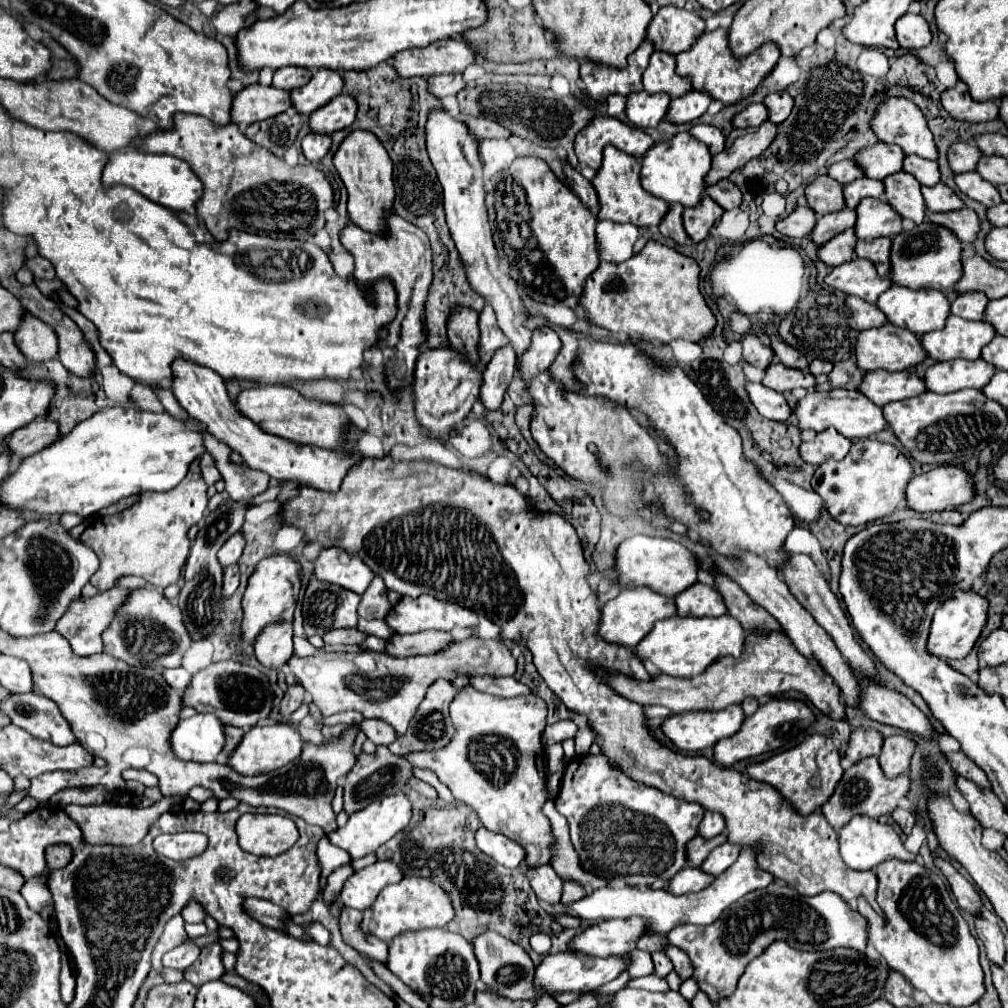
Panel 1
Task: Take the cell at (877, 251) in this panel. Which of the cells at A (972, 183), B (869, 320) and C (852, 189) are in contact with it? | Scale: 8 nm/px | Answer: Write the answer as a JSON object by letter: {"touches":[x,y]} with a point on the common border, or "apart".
{"A":"apart","B":"apart","C":"apart"}

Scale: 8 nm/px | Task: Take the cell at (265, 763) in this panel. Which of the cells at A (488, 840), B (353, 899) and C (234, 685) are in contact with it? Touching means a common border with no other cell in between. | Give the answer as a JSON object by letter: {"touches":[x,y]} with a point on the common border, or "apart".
{"A":"apart","B":"apart","C":{"touches":[254,725]}}

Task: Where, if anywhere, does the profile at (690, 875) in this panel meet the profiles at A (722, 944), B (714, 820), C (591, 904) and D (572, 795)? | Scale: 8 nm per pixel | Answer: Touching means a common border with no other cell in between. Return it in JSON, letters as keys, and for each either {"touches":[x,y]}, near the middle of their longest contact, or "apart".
{"A":"apart","B":"apart","C":{"touches":[689,892]},"D":{"touches":[677,872]}}

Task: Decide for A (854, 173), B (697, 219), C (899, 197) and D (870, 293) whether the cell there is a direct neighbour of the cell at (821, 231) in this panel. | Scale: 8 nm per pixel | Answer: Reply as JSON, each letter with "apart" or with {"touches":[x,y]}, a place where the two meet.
{"A":"apart","B":"apart","C":"apart","D":"apart"}

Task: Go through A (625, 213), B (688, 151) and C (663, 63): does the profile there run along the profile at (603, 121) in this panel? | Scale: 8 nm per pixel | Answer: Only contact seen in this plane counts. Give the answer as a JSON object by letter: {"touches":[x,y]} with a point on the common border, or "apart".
{"A":{"touches":[616,148]},"B":{"touches":[645,152]},"C":"apart"}

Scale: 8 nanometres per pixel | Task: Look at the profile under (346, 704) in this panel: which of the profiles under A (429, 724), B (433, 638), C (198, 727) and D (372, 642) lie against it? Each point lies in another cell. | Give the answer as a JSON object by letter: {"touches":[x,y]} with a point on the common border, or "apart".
{"A":{"touches":[422,701]},"B":{"touches":[417,654]},"C":"apart","D":{"touches":[373,650]}}

